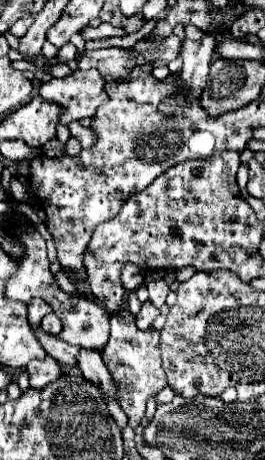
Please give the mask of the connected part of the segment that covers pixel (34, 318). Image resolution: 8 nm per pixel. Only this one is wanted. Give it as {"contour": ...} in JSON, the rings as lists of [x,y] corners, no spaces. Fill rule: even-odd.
{"contour":[[[32,299],[28,303],[28,321],[32,327],[38,327],[42,317],[48,313],[52,313],[52,307],[48,307],[48,303],[44,303],[44,299]]]}

